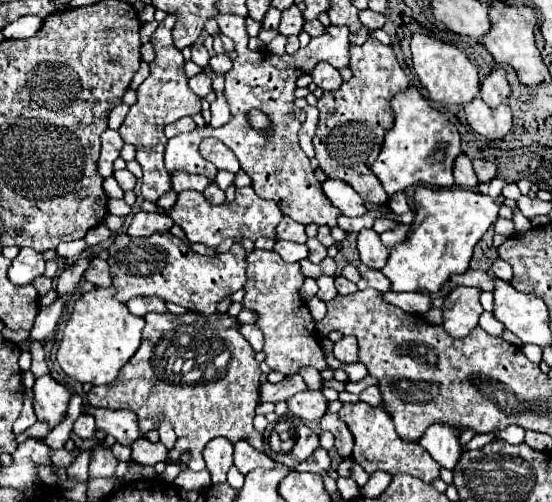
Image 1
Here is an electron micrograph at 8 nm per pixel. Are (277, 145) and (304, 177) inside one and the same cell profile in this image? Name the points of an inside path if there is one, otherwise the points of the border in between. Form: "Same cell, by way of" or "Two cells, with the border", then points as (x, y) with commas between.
Same cell, by way of (291, 159)

